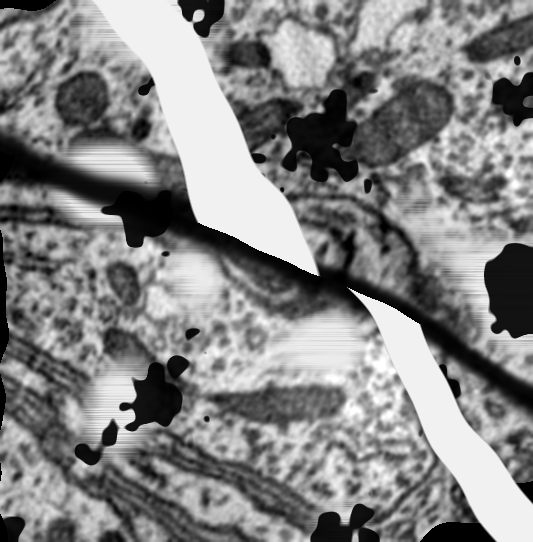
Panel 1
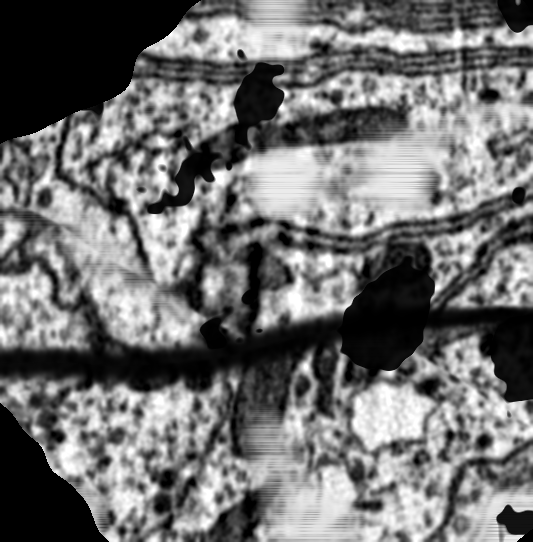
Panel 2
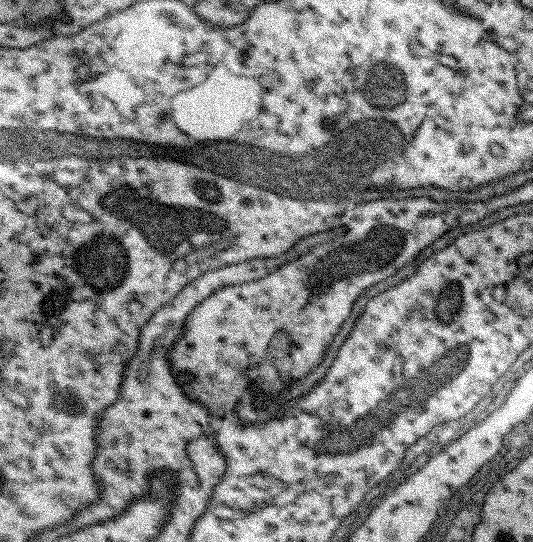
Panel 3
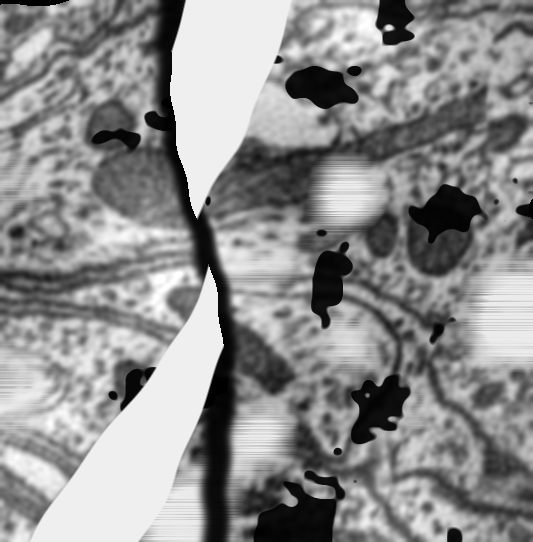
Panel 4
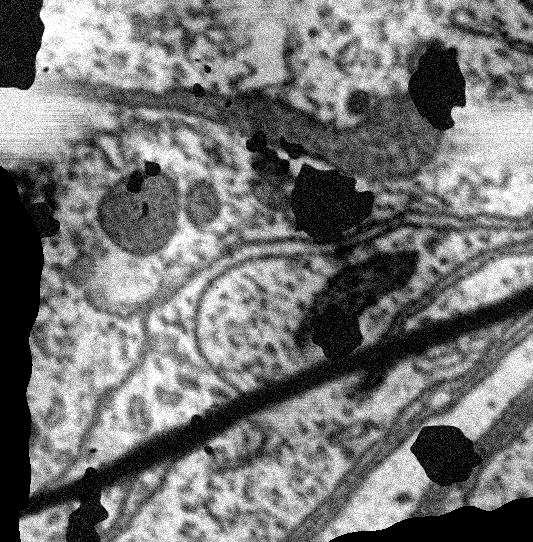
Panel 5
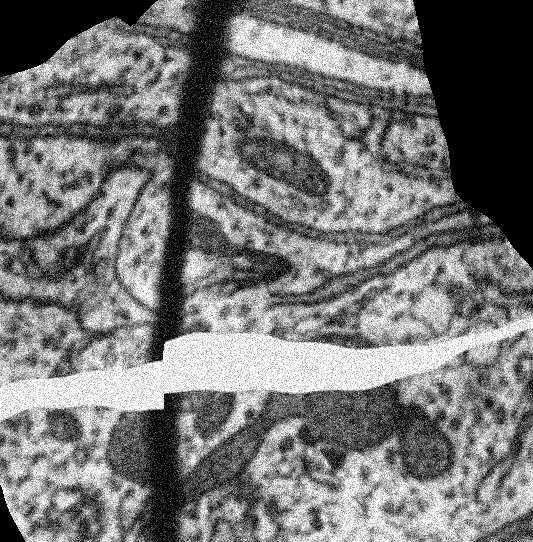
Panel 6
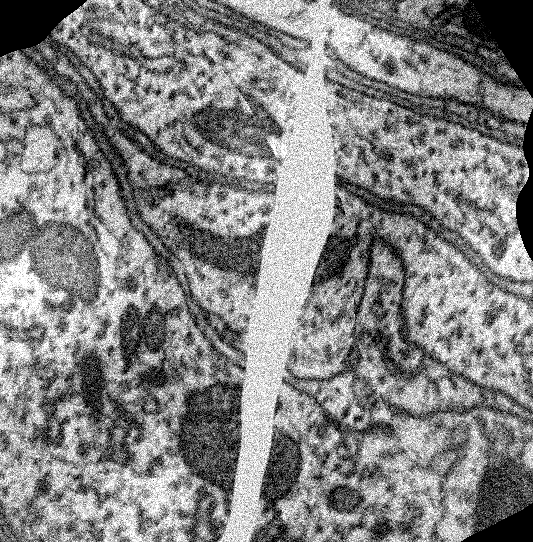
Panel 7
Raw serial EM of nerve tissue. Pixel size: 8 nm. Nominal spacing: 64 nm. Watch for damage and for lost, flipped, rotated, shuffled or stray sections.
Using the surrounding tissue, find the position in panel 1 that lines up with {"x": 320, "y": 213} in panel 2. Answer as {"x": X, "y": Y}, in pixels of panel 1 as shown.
{"x": 220, "y": 310}

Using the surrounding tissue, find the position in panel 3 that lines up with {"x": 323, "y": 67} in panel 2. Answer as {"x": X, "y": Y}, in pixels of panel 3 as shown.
{"x": 458, "y": 430}

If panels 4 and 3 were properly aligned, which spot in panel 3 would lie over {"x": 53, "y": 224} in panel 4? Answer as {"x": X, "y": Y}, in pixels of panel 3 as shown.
{"x": 462, "y": 148}

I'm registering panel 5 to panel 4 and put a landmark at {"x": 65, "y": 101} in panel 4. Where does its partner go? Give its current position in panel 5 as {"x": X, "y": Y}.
{"x": 473, "y": 18}

